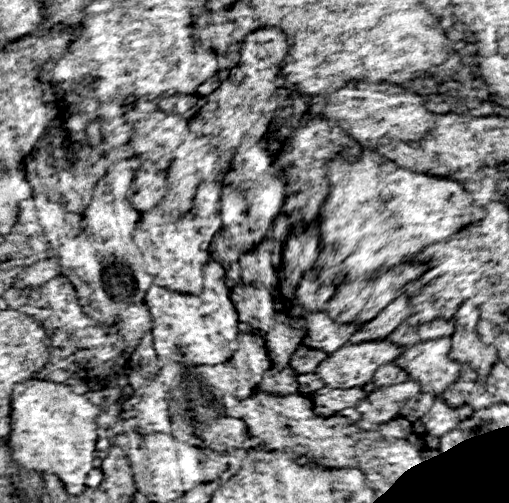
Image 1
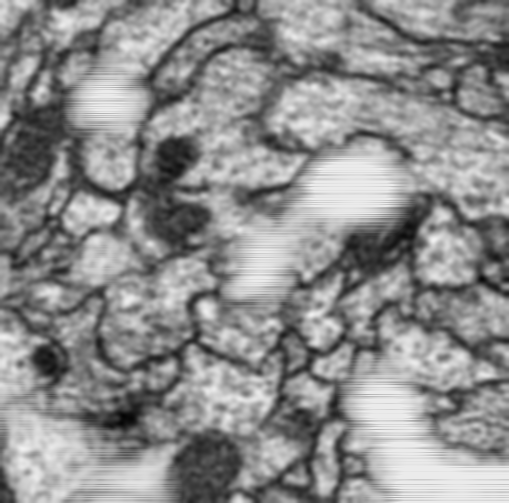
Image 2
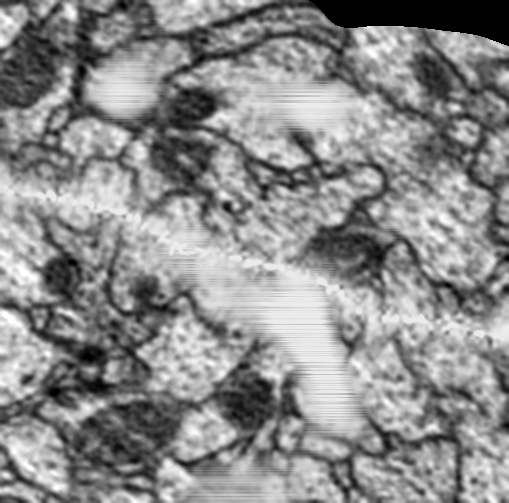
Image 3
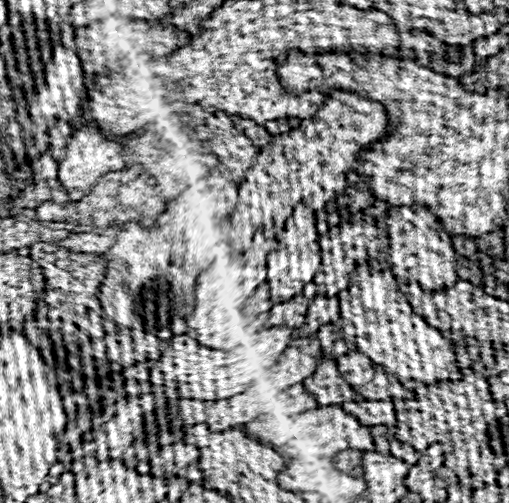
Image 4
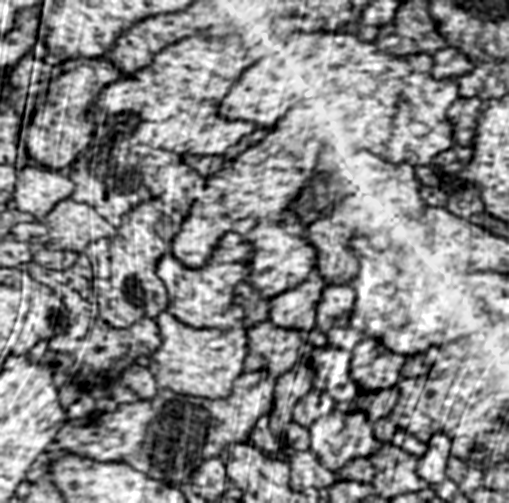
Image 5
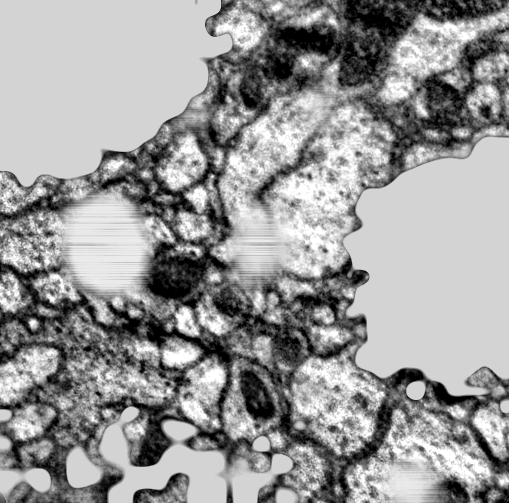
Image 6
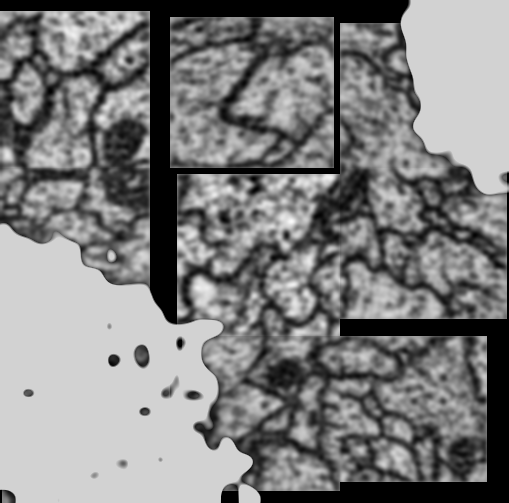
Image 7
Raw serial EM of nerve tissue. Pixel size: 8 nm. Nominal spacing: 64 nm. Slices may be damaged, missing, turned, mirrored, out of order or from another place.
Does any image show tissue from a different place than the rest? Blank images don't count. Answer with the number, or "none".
6

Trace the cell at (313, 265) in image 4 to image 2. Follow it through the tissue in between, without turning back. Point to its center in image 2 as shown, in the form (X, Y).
(313, 310)

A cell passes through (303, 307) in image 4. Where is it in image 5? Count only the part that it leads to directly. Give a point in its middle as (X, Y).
(298, 307)

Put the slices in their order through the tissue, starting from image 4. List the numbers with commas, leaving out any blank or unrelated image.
4, 1, 5, 2, 7, 3

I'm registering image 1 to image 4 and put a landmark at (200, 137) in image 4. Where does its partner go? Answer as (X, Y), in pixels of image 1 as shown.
(120, 140)

